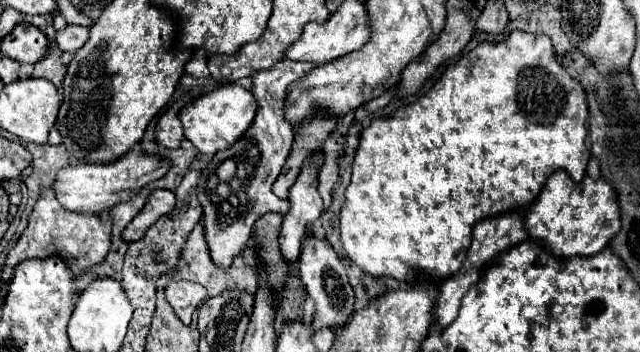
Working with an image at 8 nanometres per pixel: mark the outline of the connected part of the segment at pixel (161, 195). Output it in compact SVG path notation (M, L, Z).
M156 189L148 203L144 205L144 209L128 223L128 227L122 231L122 237L126 241L138 241L146 235L146 231L162 217L162 215L170 215L172 209L176 205L176 195L174 191L166 191L166 189Z

